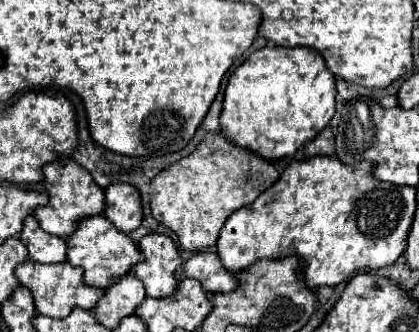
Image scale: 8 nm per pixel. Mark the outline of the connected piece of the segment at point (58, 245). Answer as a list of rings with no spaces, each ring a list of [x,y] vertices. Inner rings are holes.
[[[33,215],[25,217],[23,229],[17,235],[29,251],[29,259],[37,263],[61,263],[65,261],[65,239],[45,233]]]

